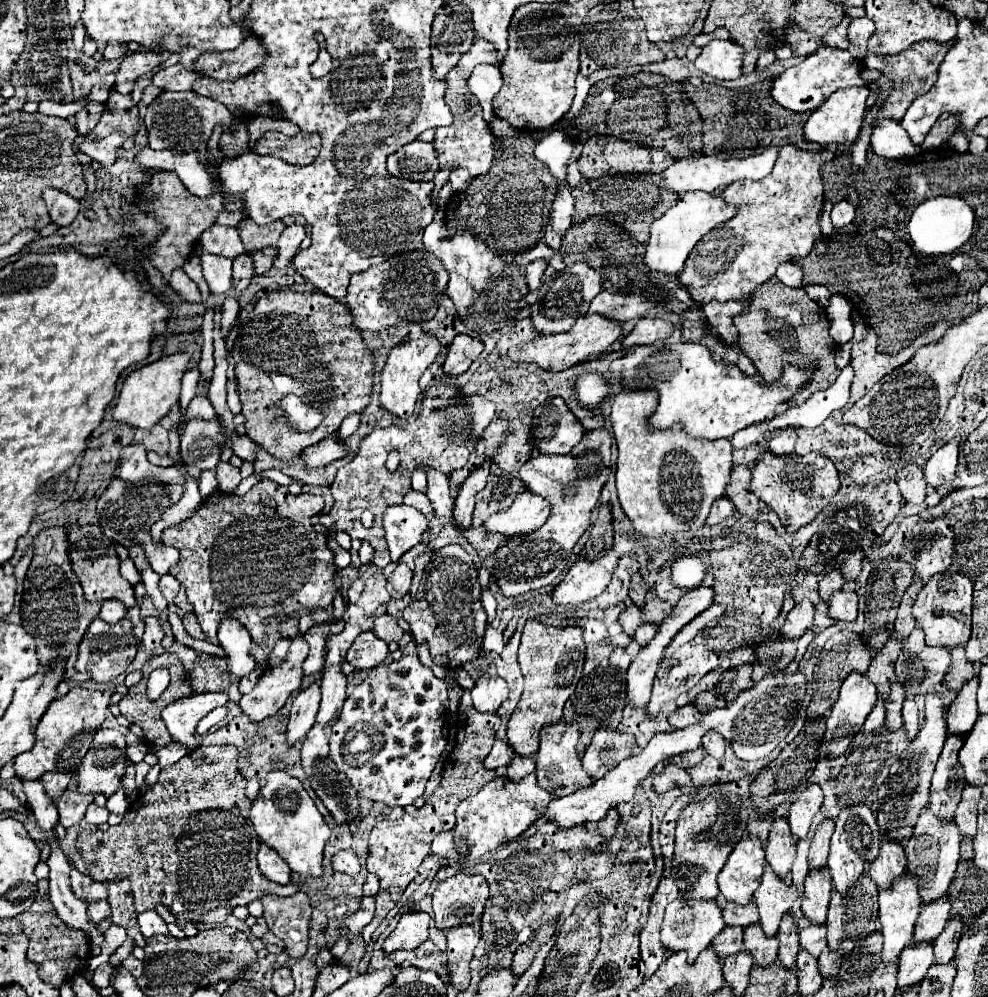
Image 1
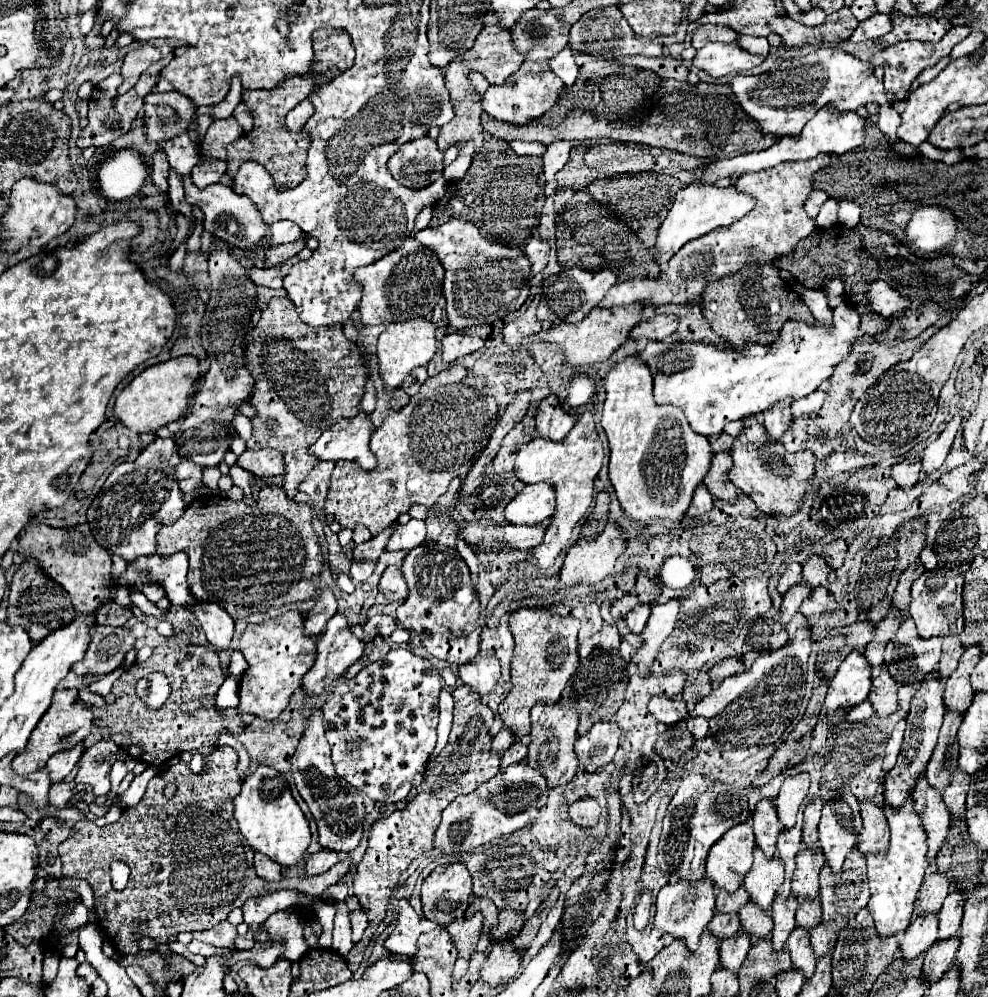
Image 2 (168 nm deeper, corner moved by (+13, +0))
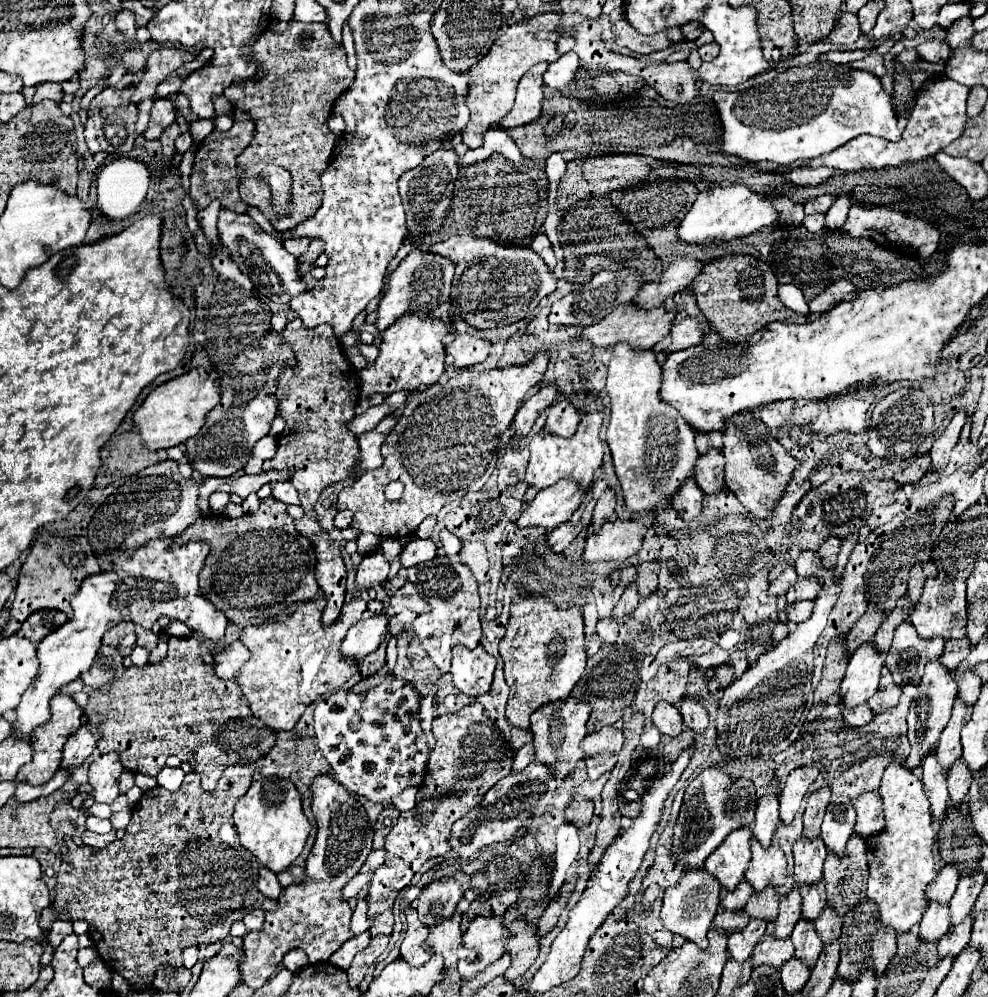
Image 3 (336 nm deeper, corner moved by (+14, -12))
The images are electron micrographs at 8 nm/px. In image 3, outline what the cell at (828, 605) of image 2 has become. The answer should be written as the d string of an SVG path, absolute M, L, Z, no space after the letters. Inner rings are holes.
M809 600L793 602L793 604L787 604L787 606L785 606L787 618L789 618L791 622L795 622L795 624L805 622L805 620L811 616L811 610L813 610L813 602L809 602Z

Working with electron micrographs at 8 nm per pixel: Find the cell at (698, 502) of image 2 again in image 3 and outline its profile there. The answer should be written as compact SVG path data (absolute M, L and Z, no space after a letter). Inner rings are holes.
M691 478L685 480L685 484L681 484L681 490L677 490L677 496L673 496L671 502L683 520L693 520L703 510L703 492L701 488L697 488L697 482Z

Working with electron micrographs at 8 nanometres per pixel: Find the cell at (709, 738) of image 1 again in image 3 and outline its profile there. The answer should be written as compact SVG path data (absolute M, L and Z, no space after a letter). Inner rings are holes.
M683 696L679 712L683 716L683 722L695 732L703 732L707 728L707 724L709 724L707 708L703 704L699 704L699 700L693 698L693 696Z

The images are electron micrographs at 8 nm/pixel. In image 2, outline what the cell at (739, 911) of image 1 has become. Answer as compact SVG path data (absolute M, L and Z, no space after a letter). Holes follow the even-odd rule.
M742 886L734 894L720 890L716 896L716 912L722 914L738 914L738 910L746 904L748 904L748 892Z

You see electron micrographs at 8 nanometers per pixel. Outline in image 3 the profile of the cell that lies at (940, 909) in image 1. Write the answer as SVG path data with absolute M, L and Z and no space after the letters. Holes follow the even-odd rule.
M945 864L943 870L937 874L937 878L929 884L927 888L927 896L931 902L939 902L939 904L947 904L957 888L959 882L959 872L955 864Z

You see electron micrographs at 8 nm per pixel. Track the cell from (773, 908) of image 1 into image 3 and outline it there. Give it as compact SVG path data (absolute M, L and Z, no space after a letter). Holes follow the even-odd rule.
M751 838L751 864L745 870L745 878L751 882L753 890L763 890L767 886L779 888L785 884L787 860L779 846L763 848L759 840Z

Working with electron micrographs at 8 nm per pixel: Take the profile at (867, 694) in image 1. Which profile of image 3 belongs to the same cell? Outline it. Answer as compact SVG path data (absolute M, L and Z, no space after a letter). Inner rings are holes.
M873 642L861 644L849 658L847 674L841 682L843 704L853 708L867 702L879 688L879 676L883 668L883 658L873 648Z

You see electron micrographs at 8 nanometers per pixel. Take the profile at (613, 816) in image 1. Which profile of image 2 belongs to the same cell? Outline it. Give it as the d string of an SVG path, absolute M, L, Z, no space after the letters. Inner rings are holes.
M584 796L582 800L574 802L570 806L570 818L576 826L582 826L582 828L592 828L598 824L598 818L600 818L600 806L594 798L590 796Z

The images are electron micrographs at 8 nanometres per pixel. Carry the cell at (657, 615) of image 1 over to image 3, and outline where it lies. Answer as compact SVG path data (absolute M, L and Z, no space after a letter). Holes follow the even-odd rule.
M647 562L637 566L639 574L637 574L637 586L639 586L639 594L645 598L651 592L657 590L657 574L659 574L659 564L657 562Z

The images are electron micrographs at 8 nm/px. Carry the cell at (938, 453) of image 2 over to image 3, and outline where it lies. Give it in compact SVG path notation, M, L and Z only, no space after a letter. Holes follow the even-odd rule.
M959 410L959 412L951 418L947 430L935 440L935 444L933 444L933 448L931 448L931 460L933 460L933 468L935 468L937 472L941 472L941 470L947 466L949 454L951 454L953 446L957 444L959 432L961 432L961 428L963 428L965 422L967 422L967 414L965 414L963 410Z

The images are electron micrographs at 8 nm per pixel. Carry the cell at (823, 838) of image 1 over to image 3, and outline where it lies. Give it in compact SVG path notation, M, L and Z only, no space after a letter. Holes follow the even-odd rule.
M823 784L821 788L817 788L809 800L807 800L807 808L803 814L803 834L807 838L817 838L819 836L819 828L821 828L821 820L825 816L825 808L829 804L829 796L831 796L831 788L827 784Z

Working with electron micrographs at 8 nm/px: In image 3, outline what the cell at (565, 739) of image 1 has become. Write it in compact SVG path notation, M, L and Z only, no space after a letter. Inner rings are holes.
M569 696L567 700L557 700L557 704L545 704L537 708L537 712L533 712L531 732L535 740L535 760L547 764L557 778L565 778L569 772L573 772L575 764L583 758L579 744L587 734L589 714L591 706L587 702L575 700L573 696Z

